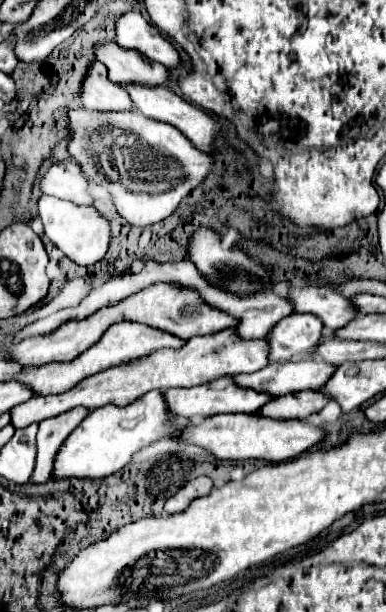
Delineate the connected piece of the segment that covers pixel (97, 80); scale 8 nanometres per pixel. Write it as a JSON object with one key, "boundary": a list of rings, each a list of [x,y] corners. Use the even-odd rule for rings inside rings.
{"boundary":[[[97,59],[89,63],[87,73],[81,81],[81,103],[85,109],[97,109],[97,111],[133,109],[129,93],[109,81],[105,65],[101,65],[101,61]]]}

